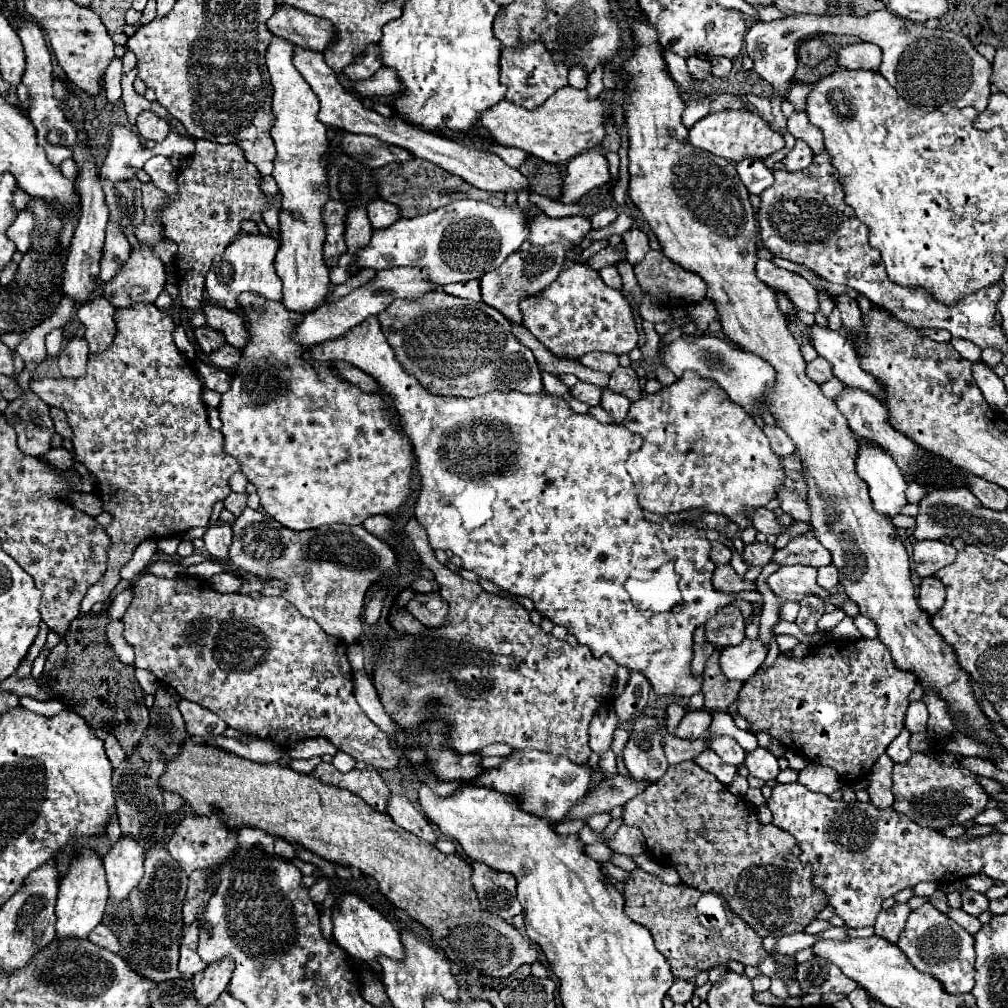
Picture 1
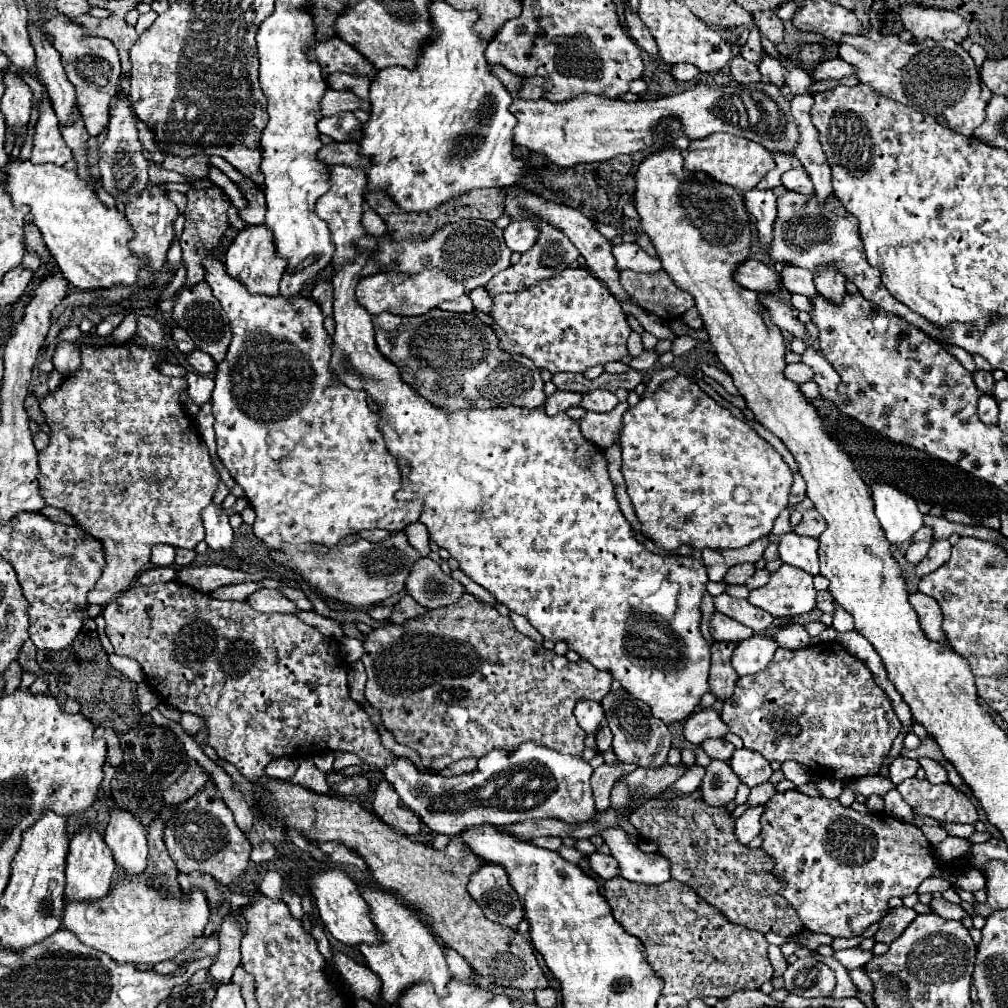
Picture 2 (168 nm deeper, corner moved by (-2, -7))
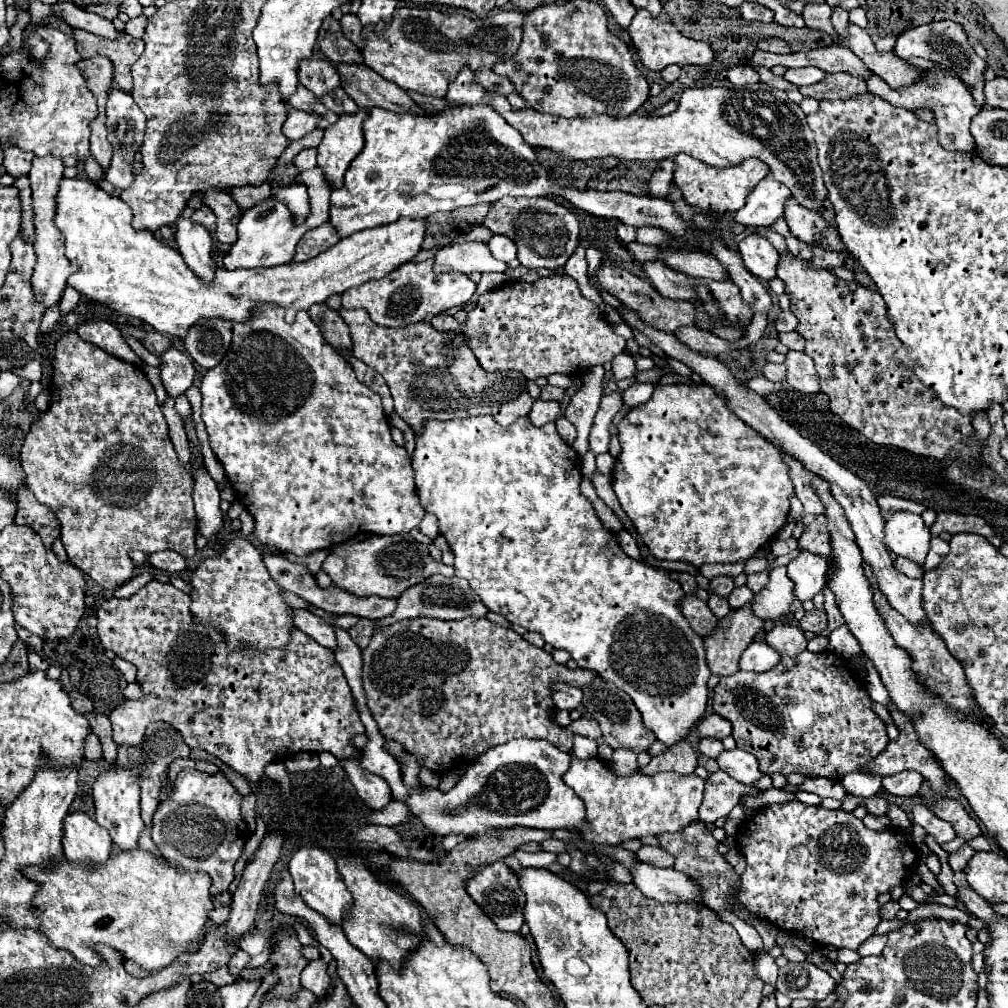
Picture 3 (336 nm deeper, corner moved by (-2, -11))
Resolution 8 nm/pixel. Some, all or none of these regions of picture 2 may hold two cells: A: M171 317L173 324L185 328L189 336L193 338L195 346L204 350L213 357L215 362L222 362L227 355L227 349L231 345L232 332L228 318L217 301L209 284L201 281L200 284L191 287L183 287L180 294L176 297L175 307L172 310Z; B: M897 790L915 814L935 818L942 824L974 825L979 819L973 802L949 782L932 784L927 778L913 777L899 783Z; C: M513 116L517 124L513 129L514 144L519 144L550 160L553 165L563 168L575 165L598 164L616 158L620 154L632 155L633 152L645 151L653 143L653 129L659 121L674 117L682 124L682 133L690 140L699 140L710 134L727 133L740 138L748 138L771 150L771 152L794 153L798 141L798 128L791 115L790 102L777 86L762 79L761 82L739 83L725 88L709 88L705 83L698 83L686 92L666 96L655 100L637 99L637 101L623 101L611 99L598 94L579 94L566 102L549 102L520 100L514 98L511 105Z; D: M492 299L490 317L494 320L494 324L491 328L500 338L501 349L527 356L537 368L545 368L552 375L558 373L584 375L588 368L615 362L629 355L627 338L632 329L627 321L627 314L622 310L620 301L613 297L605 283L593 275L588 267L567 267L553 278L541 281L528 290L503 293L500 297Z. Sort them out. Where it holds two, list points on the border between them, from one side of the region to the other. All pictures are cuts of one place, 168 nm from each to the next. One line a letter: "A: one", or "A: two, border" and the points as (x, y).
A: one
B: one
C: one
D: one

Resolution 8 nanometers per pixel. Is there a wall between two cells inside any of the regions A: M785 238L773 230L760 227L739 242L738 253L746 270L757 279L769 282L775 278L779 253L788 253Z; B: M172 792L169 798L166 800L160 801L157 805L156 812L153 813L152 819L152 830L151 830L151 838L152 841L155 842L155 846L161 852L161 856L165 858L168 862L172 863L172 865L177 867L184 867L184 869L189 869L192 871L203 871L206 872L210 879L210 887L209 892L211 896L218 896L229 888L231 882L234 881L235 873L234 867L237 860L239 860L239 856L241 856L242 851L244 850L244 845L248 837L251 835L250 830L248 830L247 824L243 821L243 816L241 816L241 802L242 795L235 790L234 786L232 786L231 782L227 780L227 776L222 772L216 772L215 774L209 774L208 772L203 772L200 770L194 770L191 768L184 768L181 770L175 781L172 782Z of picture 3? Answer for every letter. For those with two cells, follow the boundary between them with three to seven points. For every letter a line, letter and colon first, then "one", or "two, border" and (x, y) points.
A: two, border (753, 233), (762, 235), (778, 253)
B: one

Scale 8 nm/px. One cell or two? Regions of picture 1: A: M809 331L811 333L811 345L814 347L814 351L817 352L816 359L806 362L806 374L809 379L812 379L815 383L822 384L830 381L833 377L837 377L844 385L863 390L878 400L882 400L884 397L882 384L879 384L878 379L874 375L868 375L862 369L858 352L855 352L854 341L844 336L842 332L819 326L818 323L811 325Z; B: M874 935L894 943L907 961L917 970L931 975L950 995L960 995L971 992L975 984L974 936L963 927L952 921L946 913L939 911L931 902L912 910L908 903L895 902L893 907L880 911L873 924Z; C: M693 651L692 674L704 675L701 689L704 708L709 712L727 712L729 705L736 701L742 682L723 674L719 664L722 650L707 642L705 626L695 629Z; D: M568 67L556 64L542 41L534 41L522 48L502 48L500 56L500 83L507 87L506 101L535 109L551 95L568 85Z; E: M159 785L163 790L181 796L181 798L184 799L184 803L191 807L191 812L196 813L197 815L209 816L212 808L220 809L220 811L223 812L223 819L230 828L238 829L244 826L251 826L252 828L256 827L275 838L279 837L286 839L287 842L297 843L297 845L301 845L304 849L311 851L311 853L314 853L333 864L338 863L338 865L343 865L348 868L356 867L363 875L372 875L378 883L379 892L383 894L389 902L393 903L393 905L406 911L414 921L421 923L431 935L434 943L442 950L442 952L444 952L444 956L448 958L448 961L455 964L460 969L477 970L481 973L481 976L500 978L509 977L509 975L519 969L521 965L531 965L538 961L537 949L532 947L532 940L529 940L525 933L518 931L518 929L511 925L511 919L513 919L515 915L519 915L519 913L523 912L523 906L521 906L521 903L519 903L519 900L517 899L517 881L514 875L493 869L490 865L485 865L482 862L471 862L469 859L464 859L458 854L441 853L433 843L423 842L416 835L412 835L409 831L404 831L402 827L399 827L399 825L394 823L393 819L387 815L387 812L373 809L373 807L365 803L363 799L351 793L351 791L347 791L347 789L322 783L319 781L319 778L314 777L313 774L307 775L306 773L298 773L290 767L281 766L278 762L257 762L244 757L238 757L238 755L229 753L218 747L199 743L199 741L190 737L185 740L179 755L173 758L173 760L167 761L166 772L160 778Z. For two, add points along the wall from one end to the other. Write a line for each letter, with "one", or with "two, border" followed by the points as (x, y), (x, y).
A: two, border (817, 356), (822, 356), (830, 364), (831, 372), (834, 376)
B: two, border (911, 909), (904, 922), (904, 927), (898, 936), (897, 943)
C: two, border (716, 648), (706, 660), (703, 673)
D: one
E: two, border (471, 862), (470, 880), (479, 905), (483, 909), (510, 922)

